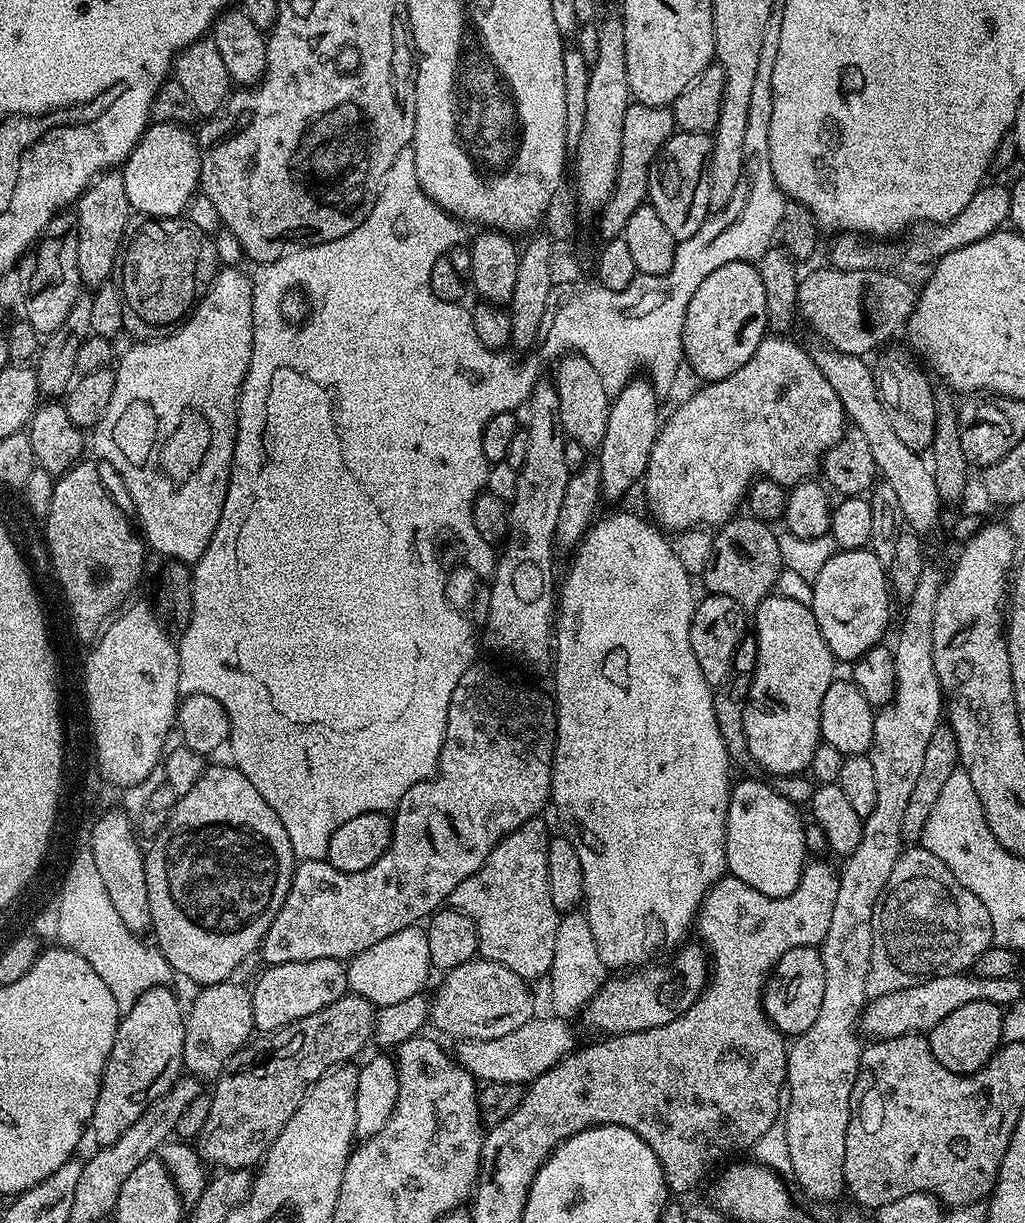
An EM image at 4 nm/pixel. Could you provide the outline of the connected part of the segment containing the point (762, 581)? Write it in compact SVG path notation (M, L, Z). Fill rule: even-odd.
M740 514L728 521L713 538L713 548L702 581L709 593L734 598L745 610L755 610L769 596L782 573L780 541L765 521L751 514Z

